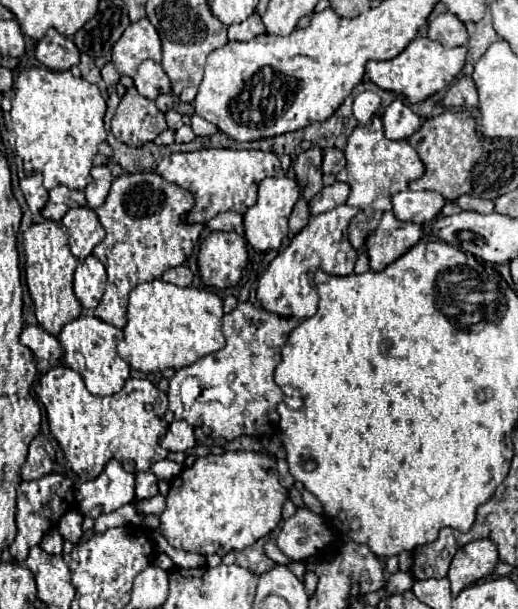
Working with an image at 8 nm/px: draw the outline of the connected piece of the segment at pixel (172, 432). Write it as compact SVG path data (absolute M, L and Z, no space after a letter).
M174 421L168 427L166 437L162 439L162 447L168 451L188 451L196 445L194 431L186 421Z

